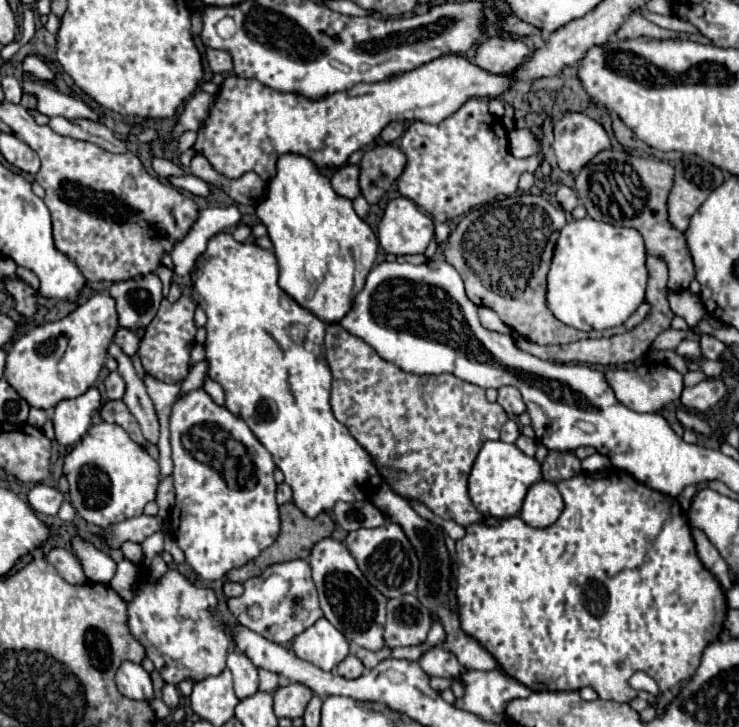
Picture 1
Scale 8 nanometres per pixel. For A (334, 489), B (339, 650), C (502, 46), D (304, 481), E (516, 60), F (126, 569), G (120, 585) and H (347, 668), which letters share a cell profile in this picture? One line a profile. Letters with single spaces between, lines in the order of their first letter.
A D
B
C E
F G
H

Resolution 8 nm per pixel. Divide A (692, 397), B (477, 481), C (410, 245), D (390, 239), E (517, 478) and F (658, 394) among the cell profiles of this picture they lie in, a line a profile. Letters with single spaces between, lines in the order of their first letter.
A
B E
C D
F

